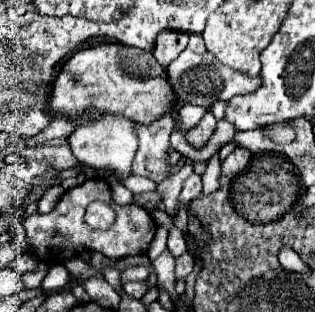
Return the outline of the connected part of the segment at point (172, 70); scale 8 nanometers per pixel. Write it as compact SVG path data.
M192 34L190 42L186 46L186 50L170 62L170 66L166 68L168 72L168 84L174 90L174 98L178 102L178 106L184 104L196 104L196 106L204 106L210 108L214 102L224 100L228 102L230 98L238 96L238 94L250 94L260 86L260 76L250 78L244 76L240 72L234 72L232 68L220 64L204 46L204 40L200 34Z

